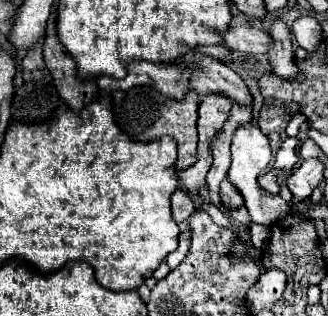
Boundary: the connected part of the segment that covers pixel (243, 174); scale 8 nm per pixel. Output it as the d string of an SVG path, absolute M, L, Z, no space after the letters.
M250 122L246 126L238 126L238 130L232 138L232 164L230 164L230 170L228 170L228 180L242 194L244 206L248 208L252 220L256 224L264 224L264 226L272 226L274 222L282 220L282 216L286 216L290 212L290 206L278 194L270 194L258 184L258 176L268 168L270 162L272 162L270 142L262 134L258 124Z

